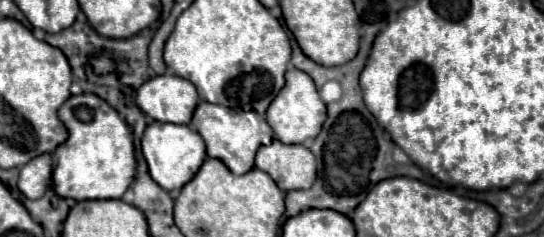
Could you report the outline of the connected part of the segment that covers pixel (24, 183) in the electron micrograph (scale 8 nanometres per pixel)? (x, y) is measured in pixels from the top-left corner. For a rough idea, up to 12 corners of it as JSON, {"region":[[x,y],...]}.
{"region":[[42,154],[20,168],[18,188],[42,198],[52,176],[52,156]]}

